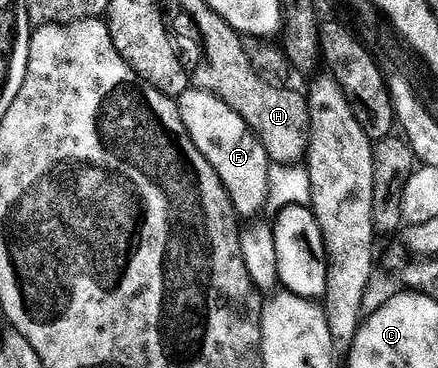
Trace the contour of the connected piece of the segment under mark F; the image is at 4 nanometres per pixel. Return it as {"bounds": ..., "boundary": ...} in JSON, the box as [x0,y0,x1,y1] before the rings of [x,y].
{"bounds":[177,86,273,213],"boundary":[[[194,86],[181,94],[177,103],[185,130],[196,144],[197,150],[208,159],[210,166],[220,176],[230,203],[243,212],[262,213],[273,175],[273,161],[245,118],[212,92],[204,92],[202,88]]]}

